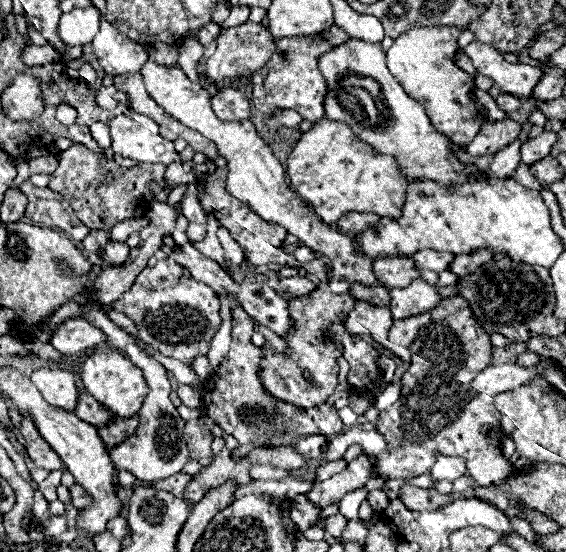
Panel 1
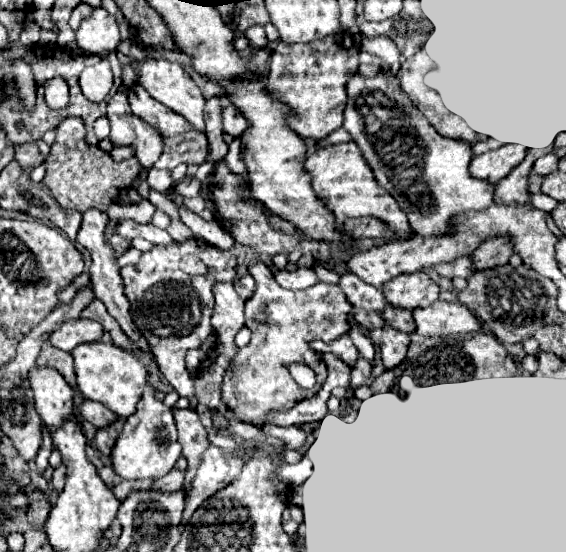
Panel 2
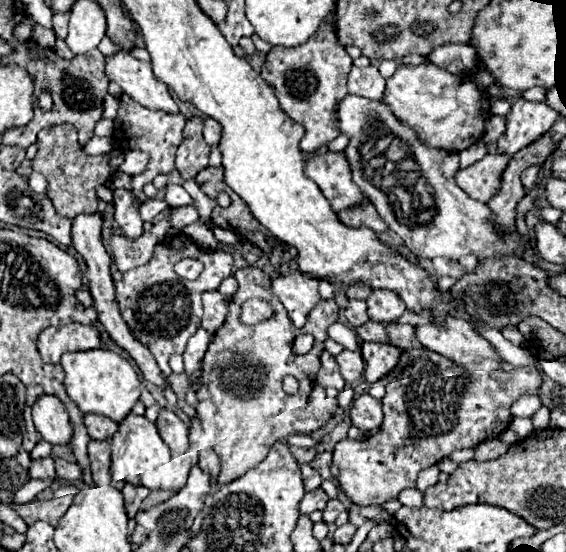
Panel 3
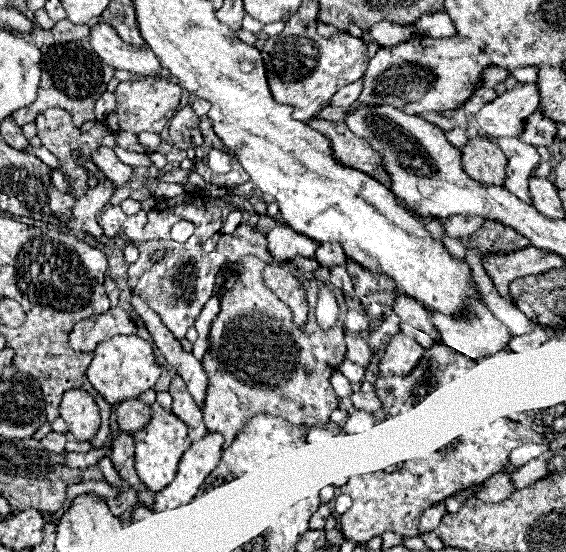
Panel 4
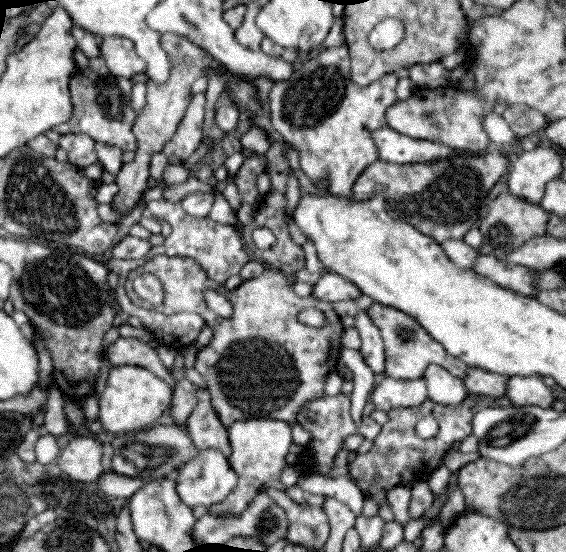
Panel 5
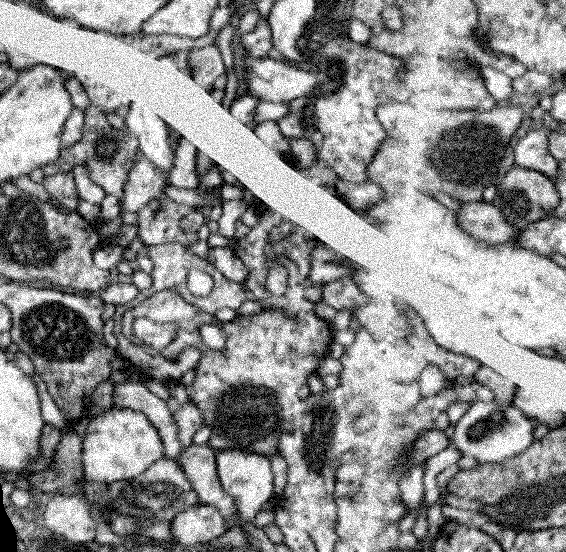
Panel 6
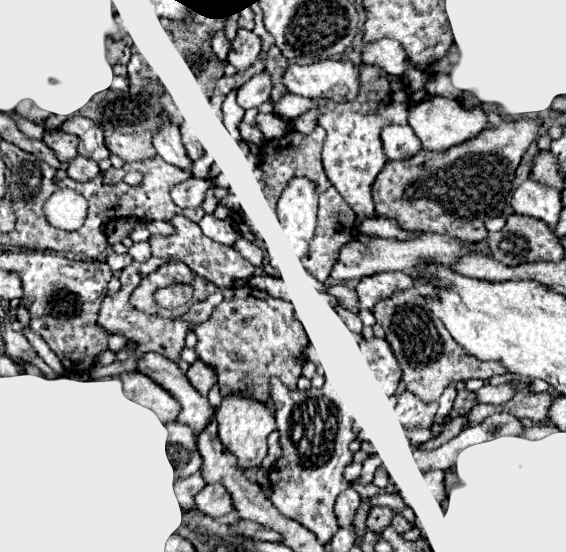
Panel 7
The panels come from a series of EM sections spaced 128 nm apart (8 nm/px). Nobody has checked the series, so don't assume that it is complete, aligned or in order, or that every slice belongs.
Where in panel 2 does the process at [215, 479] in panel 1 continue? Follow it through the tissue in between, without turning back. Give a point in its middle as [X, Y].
[173, 482]

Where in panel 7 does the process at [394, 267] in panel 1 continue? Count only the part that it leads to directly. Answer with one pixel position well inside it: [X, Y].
[429, 359]

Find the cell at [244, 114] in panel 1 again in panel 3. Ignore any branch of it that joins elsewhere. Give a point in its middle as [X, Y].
[212, 129]

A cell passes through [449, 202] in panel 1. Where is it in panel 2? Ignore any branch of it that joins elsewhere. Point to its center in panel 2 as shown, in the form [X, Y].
[527, 226]

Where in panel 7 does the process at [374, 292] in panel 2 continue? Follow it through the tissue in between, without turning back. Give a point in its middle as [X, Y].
[315, 429]

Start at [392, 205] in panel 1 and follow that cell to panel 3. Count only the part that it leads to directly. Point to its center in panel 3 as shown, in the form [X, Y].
[332, 173]

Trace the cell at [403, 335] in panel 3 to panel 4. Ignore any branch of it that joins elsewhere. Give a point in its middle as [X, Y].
[414, 318]

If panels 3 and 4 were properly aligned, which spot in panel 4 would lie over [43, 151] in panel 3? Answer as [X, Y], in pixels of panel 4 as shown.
[38, 129]

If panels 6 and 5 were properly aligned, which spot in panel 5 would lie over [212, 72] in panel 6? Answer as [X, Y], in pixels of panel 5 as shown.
[200, 69]

